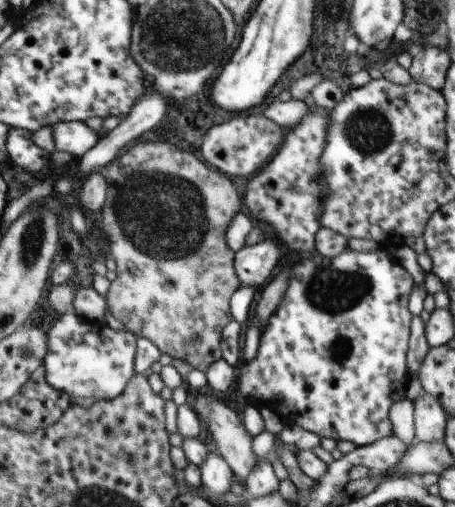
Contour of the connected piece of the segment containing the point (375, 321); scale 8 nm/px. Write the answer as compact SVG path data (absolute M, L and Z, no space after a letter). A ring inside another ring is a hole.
M385 246L382 250L368 251L360 253L351 248L346 248L340 255L327 258L320 253L315 253L313 257L308 257L304 261L292 266L292 275L288 279L288 289L284 297L280 299L278 309L268 319L266 329L262 331L259 339L258 351L252 361L244 363L240 367L240 378L238 378L239 391L247 402L254 405L266 406L277 413L288 426L300 426L318 437L334 439L334 441L347 441L354 443L356 447L373 444L379 439L394 436L392 423L389 423L389 409L393 403L398 403L406 399L406 385L410 377L408 367L406 367L406 352L408 351L408 339L410 339L410 322L413 314L408 309L408 297L414 279L398 261L391 256L391 249Z

